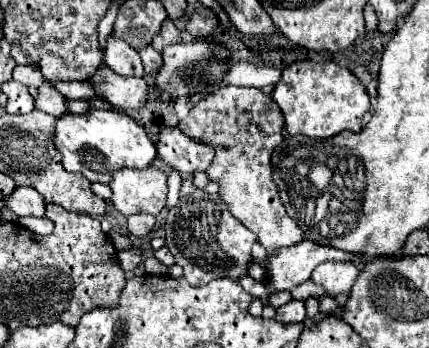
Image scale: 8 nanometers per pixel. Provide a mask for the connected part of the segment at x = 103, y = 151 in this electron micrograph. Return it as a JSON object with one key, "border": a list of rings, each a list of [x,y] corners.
{"border":[[[90,109],[82,115],[66,113],[62,115],[50,137],[52,145],[62,155],[62,167],[70,173],[80,173],[88,181],[108,183],[112,173],[122,167],[144,169],[156,157],[156,147],[146,135],[146,131],[126,113],[112,109]]]}

